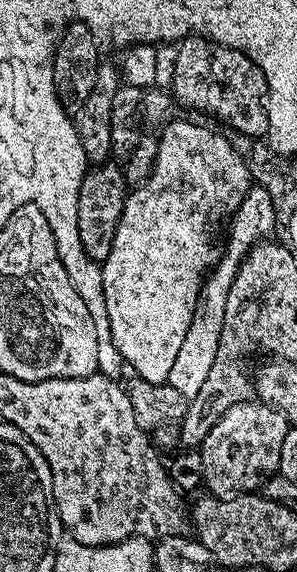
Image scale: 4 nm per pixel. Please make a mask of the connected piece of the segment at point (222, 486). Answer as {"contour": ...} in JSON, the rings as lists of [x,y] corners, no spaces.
{"contour":[[[255,400],[244,401],[240,404],[229,407],[221,418],[218,419],[212,427],[208,429],[204,441],[199,445],[198,452],[202,455],[202,467],[204,468],[204,485],[207,492],[212,495],[239,495],[242,493],[251,493],[257,488],[256,479],[258,481],[267,480],[266,467],[262,465],[258,455],[258,445],[256,439],[260,439],[258,435],[254,435],[254,427],[258,425],[258,415],[262,415],[262,403]]]}

